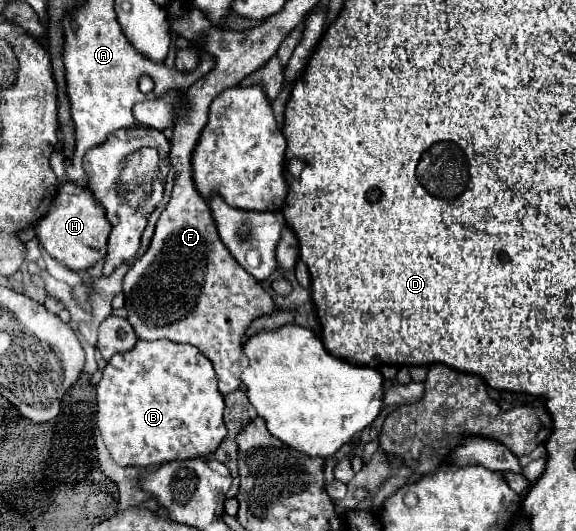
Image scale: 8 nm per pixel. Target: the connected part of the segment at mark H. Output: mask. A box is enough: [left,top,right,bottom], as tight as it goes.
[35,181,111,271]

